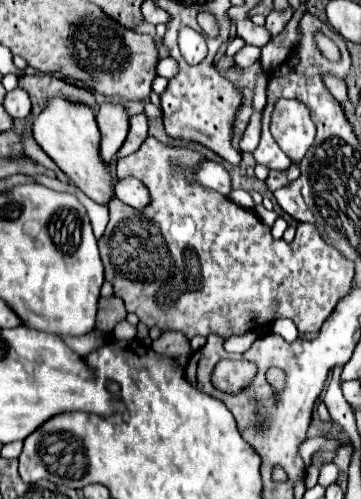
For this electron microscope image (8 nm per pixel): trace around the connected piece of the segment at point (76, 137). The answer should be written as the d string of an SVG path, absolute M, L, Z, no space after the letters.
M52 96L38 116L32 120L32 134L40 148L56 162L56 166L72 178L72 182L94 202L108 204L112 198L112 178L108 166L100 160L98 144L100 132L96 126L96 118L90 106L64 100L60 96Z

